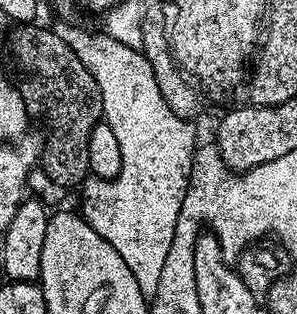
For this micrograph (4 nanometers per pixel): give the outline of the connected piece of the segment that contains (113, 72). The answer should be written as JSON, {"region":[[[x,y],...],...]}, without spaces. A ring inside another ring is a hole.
{"region":[[[69,22],[66,28],[61,28],[63,42],[67,42],[71,46],[71,50],[83,63],[89,67],[89,72],[97,80],[97,85],[101,91],[101,101],[103,102],[103,120],[111,126],[111,130],[115,134],[115,139],[119,142],[119,154],[121,155],[121,165],[119,166],[119,174],[113,180],[98,180],[89,178],[80,185],[81,192],[81,208],[80,215],[85,217],[85,221],[91,226],[91,230],[95,230],[95,234],[99,234],[99,238],[107,238],[107,242],[111,242],[111,246],[115,246],[119,258],[123,258],[123,262],[127,262],[127,270],[131,270],[131,274],[135,274],[135,282],[139,282],[139,290],[143,290],[146,298],[151,298],[159,290],[159,274],[163,274],[163,262],[167,259],[167,250],[171,250],[171,238],[175,238],[175,226],[179,222],[179,210],[183,206],[183,198],[185,191],[189,185],[189,175],[193,169],[193,153],[199,147],[199,139],[193,133],[193,124],[190,121],[177,117],[168,108],[167,102],[163,100],[162,94],[159,92],[155,82],[155,74],[152,73],[151,64],[148,62],[144,53],[140,48],[132,48],[131,46],[123,46],[123,42],[115,42],[115,38],[111,38],[104,30],[97,32],[88,32],[85,28],[77,28],[74,23]]]}

